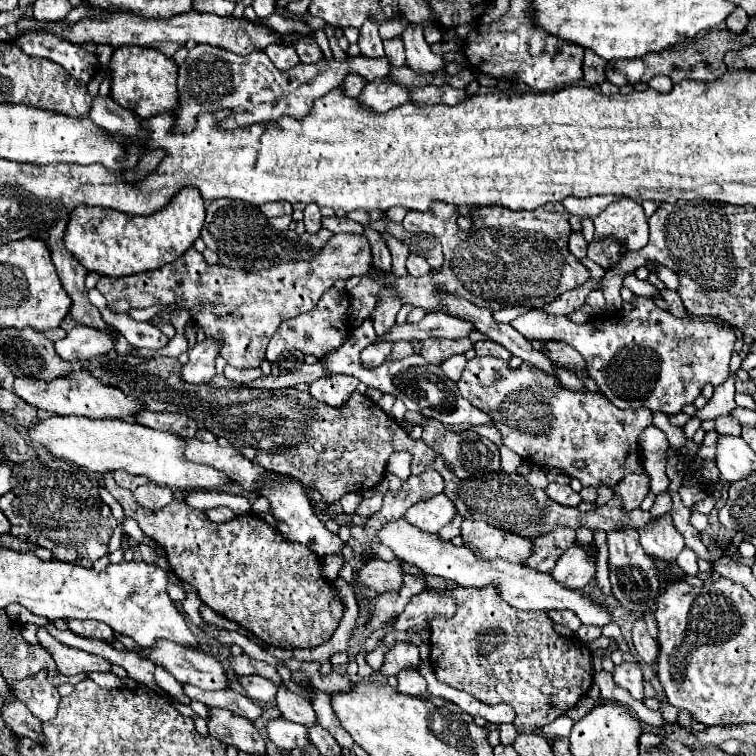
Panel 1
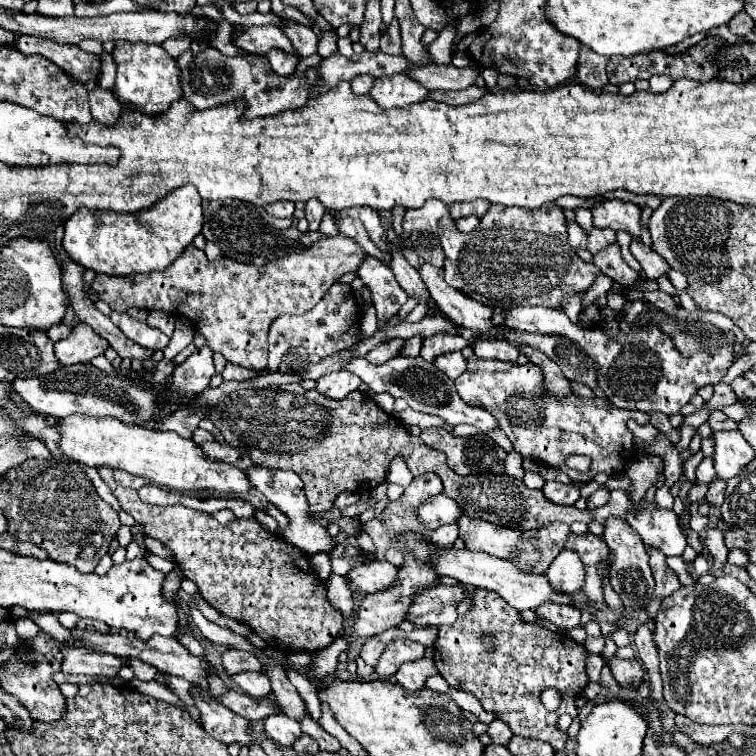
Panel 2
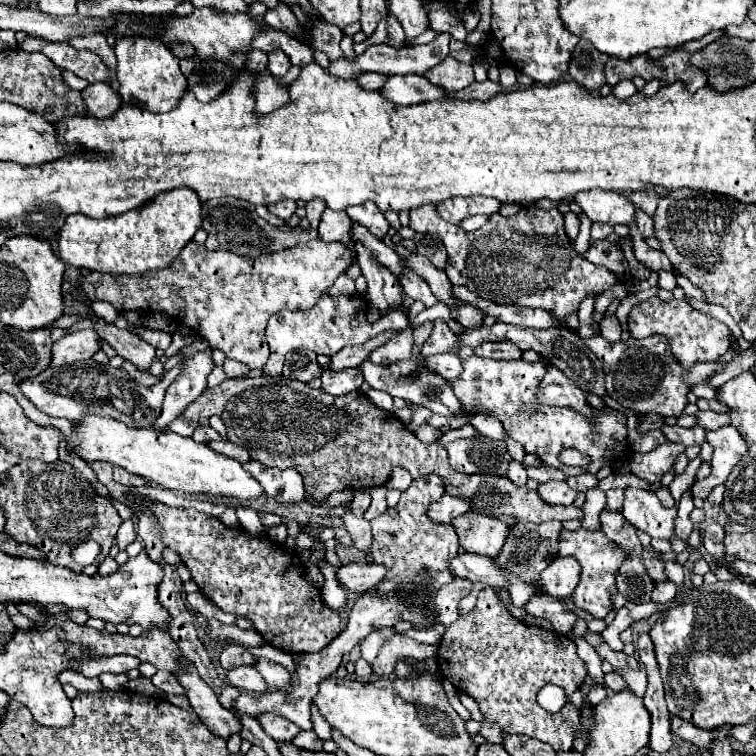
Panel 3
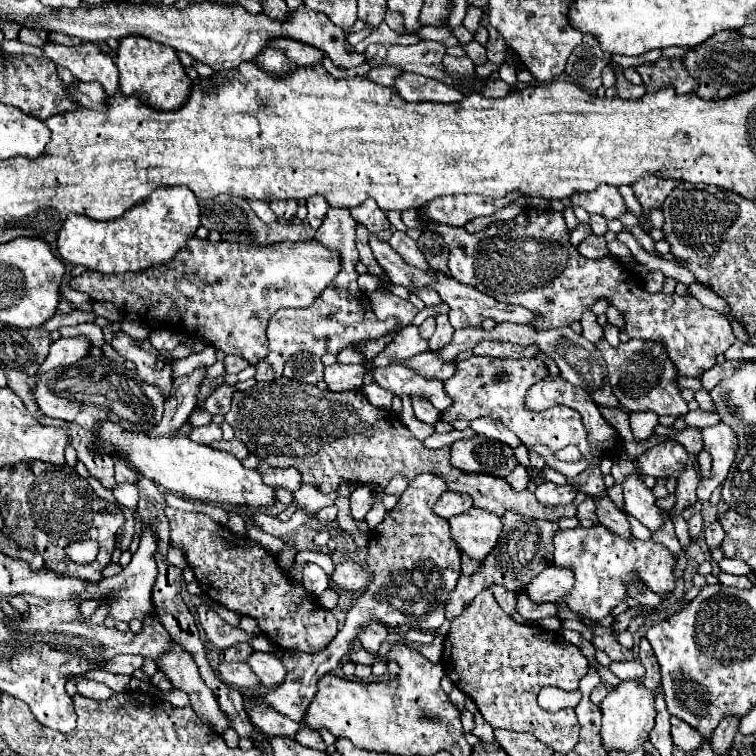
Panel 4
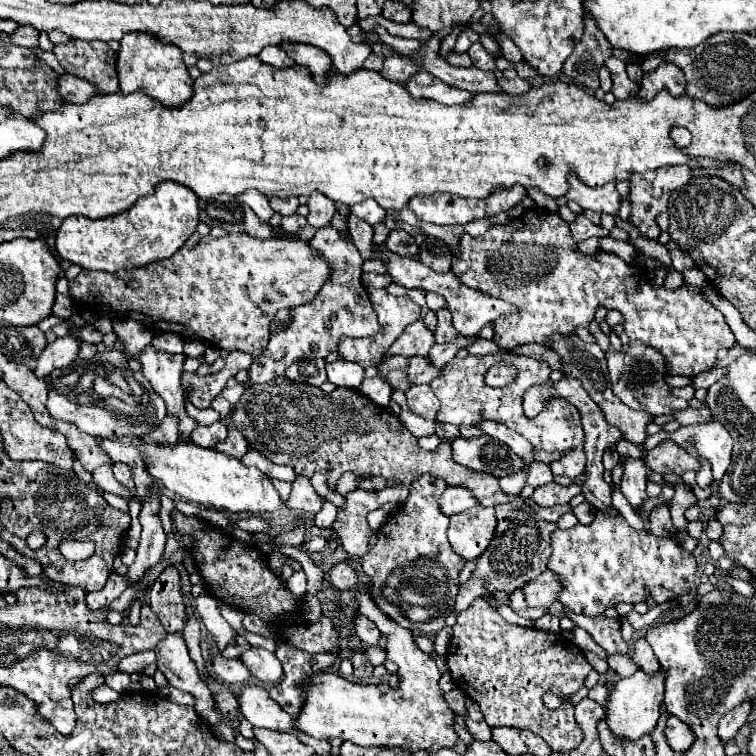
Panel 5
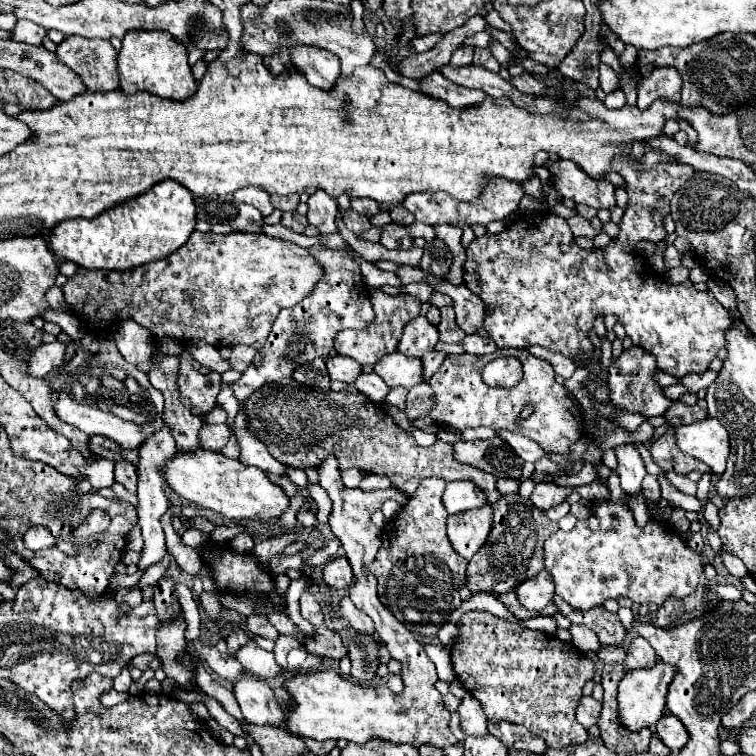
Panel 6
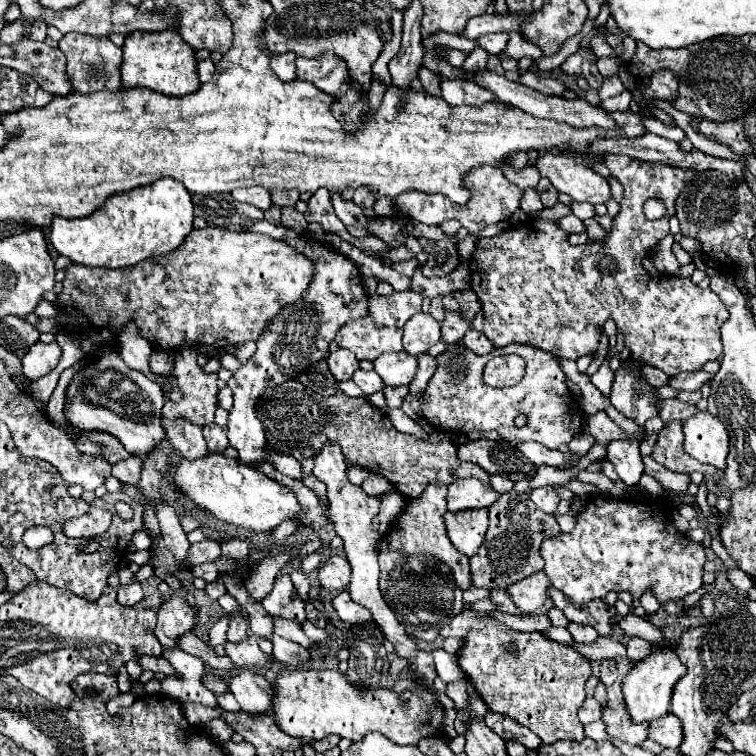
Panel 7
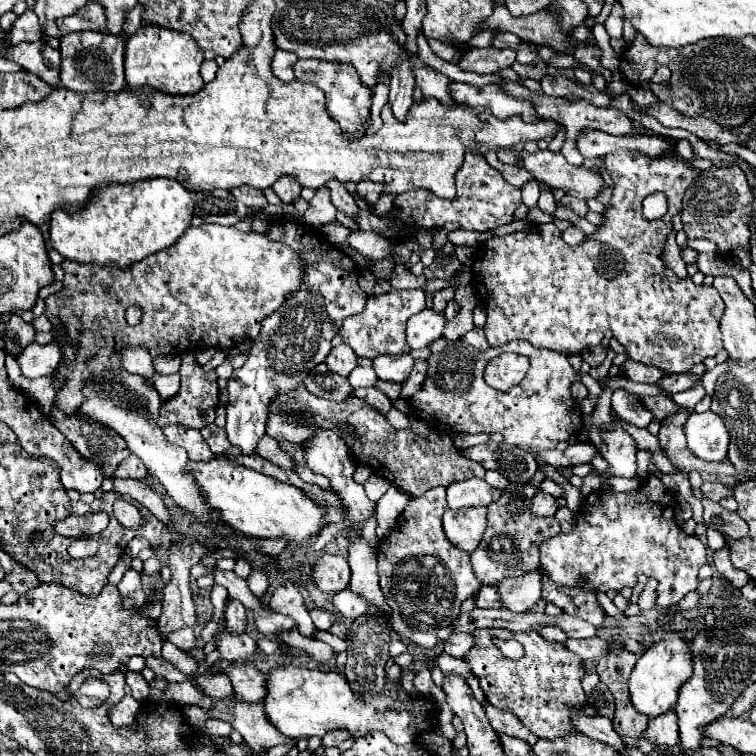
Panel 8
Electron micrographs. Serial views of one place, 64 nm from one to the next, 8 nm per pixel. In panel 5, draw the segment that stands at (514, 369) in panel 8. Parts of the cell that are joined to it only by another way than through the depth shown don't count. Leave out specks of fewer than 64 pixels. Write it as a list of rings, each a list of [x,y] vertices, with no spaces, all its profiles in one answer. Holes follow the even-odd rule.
[[[502,362],[498,366],[492,366],[492,370],[488,370],[486,384],[488,386],[506,386],[510,384],[510,380],[514,380],[514,376],[516,376],[516,370],[510,364]]]

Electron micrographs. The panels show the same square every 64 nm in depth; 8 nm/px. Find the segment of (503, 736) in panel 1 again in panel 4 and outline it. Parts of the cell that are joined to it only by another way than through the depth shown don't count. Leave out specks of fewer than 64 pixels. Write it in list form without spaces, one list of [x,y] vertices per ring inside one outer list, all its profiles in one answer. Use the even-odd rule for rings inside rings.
[[[480,712],[474,716],[474,720],[476,720],[476,728],[472,730],[472,734],[476,734],[482,742],[494,742],[494,728],[482,718]]]

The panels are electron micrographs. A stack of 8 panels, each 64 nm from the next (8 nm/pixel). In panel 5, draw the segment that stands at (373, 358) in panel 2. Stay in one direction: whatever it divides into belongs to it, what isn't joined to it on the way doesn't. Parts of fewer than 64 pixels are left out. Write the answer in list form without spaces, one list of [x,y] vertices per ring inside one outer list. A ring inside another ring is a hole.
[[[416,320],[388,348],[386,356],[390,356],[390,354],[400,354],[400,356],[428,356],[428,350],[434,344],[432,338],[434,338],[434,334],[424,326],[424,322]]]

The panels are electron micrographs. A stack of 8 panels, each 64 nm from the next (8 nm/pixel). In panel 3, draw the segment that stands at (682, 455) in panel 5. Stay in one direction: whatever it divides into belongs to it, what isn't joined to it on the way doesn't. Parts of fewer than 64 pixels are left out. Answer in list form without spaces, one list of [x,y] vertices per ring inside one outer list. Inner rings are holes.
[[[666,442],[658,446],[652,452],[646,454],[634,454],[630,460],[630,472],[642,480],[648,480],[650,484],[660,482],[660,478],[674,466],[676,456],[686,450],[684,444],[676,442]]]

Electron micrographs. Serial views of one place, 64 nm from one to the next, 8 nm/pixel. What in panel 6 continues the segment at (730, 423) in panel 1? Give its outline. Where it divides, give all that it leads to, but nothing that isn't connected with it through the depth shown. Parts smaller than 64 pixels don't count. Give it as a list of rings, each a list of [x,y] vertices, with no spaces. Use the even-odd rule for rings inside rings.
[[[674,402],[666,414],[666,420],[672,424],[672,426],[682,426],[682,424],[692,424],[692,422],[698,422],[698,420],[704,420],[708,418],[708,412],[698,408],[698,406],[688,406],[688,404],[682,404],[682,402]]]

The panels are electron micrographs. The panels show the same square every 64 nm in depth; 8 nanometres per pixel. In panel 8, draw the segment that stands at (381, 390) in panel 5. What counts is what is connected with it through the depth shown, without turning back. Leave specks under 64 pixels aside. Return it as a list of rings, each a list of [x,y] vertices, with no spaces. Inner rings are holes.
[[[358,366],[358,368],[352,370],[352,374],[350,374],[348,380],[350,380],[350,384],[352,384],[354,388],[360,388],[360,386],[364,386],[364,388],[372,388],[372,386],[376,386],[378,376],[376,376],[374,368]]]

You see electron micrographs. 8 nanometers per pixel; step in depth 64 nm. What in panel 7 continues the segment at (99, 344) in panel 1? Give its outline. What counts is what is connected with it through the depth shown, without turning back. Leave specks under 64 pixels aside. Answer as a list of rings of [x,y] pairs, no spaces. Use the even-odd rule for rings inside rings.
[[[36,342],[28,350],[28,354],[22,358],[22,370],[30,380],[38,380],[56,368],[60,354],[62,354],[62,350],[56,342],[52,342],[52,344]]]

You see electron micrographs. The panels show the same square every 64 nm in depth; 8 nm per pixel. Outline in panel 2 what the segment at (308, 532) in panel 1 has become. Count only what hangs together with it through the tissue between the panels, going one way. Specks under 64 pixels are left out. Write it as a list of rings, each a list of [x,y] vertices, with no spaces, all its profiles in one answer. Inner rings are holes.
[[[254,466],[248,474],[250,484],[260,490],[264,494],[264,498],[268,502],[272,502],[286,518],[288,518],[288,528],[282,530],[282,536],[286,542],[290,542],[292,546],[304,550],[306,554],[316,554],[316,552],[326,552],[330,554],[336,548],[336,540],[328,534],[326,526],[318,524],[314,518],[310,518],[308,512],[308,502],[304,496],[304,488],[302,488],[302,480],[294,474],[294,472],[286,472],[286,470],[264,470]]]

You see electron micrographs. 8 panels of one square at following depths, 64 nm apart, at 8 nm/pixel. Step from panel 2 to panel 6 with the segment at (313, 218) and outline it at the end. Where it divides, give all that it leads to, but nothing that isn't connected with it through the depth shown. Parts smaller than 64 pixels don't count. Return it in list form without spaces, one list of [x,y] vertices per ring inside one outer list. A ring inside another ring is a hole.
[[[322,190],[314,192],[308,198],[308,222],[312,226],[316,226],[320,232],[324,232],[324,234],[336,232],[336,224],[334,224],[336,212],[338,212],[336,200],[330,198],[328,194],[324,194]]]

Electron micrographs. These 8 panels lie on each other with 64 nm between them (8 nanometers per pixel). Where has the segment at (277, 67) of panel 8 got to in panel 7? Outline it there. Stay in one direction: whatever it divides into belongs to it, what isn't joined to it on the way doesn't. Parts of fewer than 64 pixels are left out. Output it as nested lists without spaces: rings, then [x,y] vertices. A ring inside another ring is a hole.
[[[288,52],[286,54],[280,54],[280,56],[274,56],[274,58],[270,58],[270,68],[274,70],[274,74],[280,80],[288,82],[288,80],[294,80],[296,78],[294,60],[296,60],[296,56],[294,54],[288,54]]]

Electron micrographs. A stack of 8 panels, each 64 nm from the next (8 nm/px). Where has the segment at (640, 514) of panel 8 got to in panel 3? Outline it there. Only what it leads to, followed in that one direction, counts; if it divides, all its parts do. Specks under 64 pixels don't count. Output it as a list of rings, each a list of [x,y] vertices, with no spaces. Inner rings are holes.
[[[580,528],[576,532],[570,532],[570,530],[562,532],[558,556],[574,556],[582,566],[580,584],[576,586],[576,590],[572,594],[576,608],[590,612],[596,618],[606,618],[608,612],[612,610],[610,594],[616,592],[616,582],[614,582],[616,570],[620,568],[620,562],[624,562],[624,554],[620,554],[620,550],[616,550],[616,546],[612,546],[612,542],[608,542],[608,538],[604,538],[602,530],[592,532],[592,530]],[[644,550],[644,564],[646,564],[646,570],[648,570],[648,574],[652,576],[652,580],[654,580],[654,582],[658,582],[658,580],[666,578],[662,560],[658,560],[658,558],[656,558],[652,552],[648,552],[648,550]]]

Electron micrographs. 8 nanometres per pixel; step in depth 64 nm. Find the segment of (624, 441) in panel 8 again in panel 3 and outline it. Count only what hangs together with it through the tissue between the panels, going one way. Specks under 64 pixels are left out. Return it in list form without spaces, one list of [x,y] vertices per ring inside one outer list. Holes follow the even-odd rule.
[[[626,488],[626,500],[624,500],[624,518],[638,530],[646,532],[650,538],[662,538],[672,544],[672,552],[680,554],[686,548],[686,542],[682,542],[674,532],[674,520],[676,520],[676,508],[664,508],[656,494],[648,490],[636,490]]]

